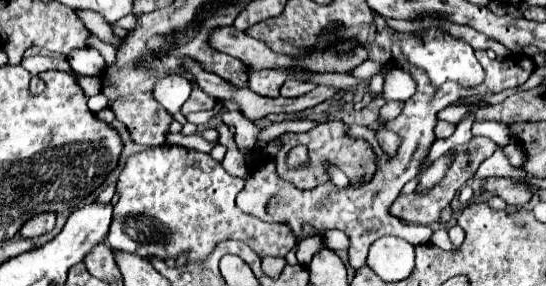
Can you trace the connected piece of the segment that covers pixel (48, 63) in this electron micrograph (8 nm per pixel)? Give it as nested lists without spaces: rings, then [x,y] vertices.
[[[29,56],[29,58],[23,58],[23,68],[27,72],[31,72],[33,76],[45,72],[45,70],[61,70],[61,72],[67,72],[71,74],[75,80],[77,80],[77,74],[71,70],[67,58],[51,58],[51,56]]]

